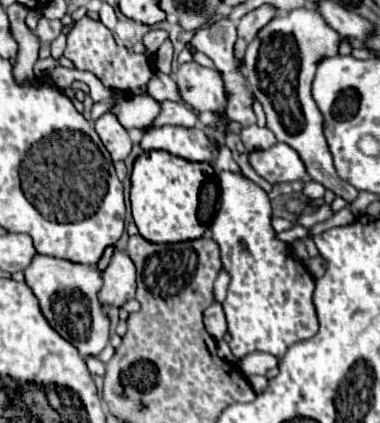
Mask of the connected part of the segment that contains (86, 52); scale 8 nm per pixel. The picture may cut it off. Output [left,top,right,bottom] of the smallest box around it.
[64,16,168,96]

